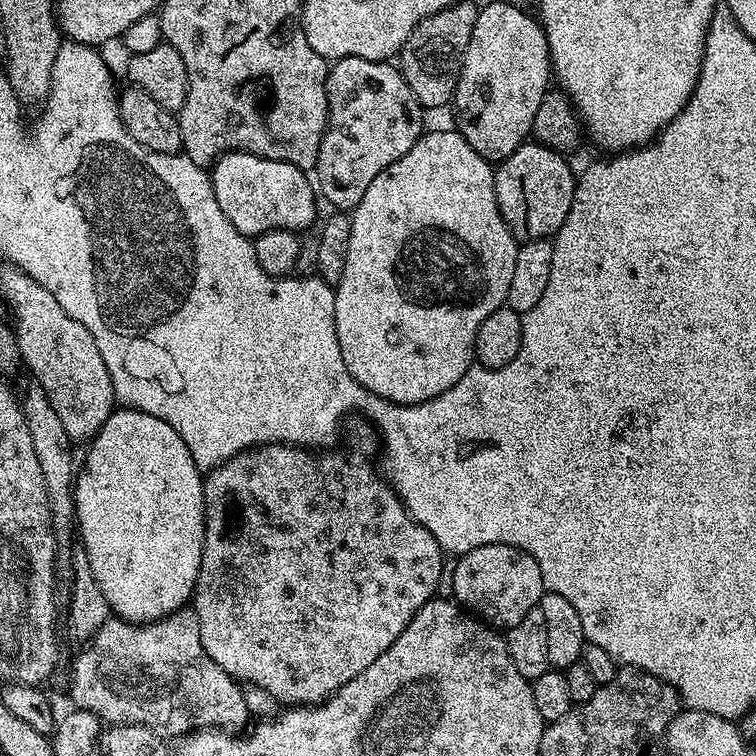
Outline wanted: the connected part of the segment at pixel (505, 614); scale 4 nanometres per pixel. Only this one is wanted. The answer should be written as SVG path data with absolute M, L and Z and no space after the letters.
M505 544L478 546L474 550L463 553L456 560L454 566L452 596L455 603L471 615L500 630L510 629L518 622L522 622L522 618L526 618L526 614L530 614L530 610L534 610L539 605L545 591L542 570L538 570L538 562L534 562L534 558L530 558L530 554L526 554L514 546L506 546Z

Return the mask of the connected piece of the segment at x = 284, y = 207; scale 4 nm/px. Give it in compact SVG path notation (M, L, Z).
M226 152L212 165L210 175L214 198L218 198L222 214L226 214L226 218L230 218L230 222L234 222L237 230L246 237L258 237L271 228L308 228L316 216L317 189L309 173L290 162L271 160L249 152Z

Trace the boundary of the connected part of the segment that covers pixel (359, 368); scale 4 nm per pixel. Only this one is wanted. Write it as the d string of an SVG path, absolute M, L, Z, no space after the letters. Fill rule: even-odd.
M459 130L452 132L425 131L398 162L386 166L374 182L362 194L362 202L351 209L352 225L350 226L350 246L346 250L346 270L342 270L342 279L335 285L336 301L334 302L334 330L338 330L338 346L342 346L342 362L346 362L346 370L366 390L378 394L395 404L421 404L430 398L438 398L450 386L462 378L469 368L473 367L476 354L476 335L478 326L494 314L494 310L505 307L510 281L514 275L514 258L518 241L506 226L502 214L498 210L496 197L496 174L493 165L466 142Z

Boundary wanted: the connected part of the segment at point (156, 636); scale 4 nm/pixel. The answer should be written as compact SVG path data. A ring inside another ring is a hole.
M185 606L179 608L178 611L171 612L170 615L163 616L160 620L153 620L150 624L132 624L129 620L109 618L100 627L96 637L93 640L87 641L81 648L84 649L77 654L76 661L72 664L72 685L68 688L69 694L72 695L73 701L71 703L75 707L90 710L95 716L99 716L105 725L141 724L147 728L153 728L159 736L179 738L181 736L187 736L189 732L194 732L202 728L240 730L249 723L250 713L245 699L242 698L242 694L244 693L243 687L237 681L233 680L230 674L226 674L222 670L222 666L218 666L218 662L214 662L214 658L210 658L210 654L206 654L206 646L202 646L202 630L198 630L198 614L196 613L195 607Z

